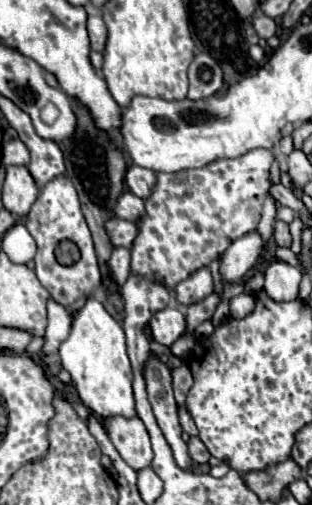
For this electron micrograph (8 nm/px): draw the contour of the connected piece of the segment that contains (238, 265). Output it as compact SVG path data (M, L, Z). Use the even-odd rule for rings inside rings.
M251 230L245 236L231 242L231 246L221 256L223 282L241 280L241 276L251 266L255 266L255 262L261 258L265 248L267 248L267 242L261 238L257 230Z

